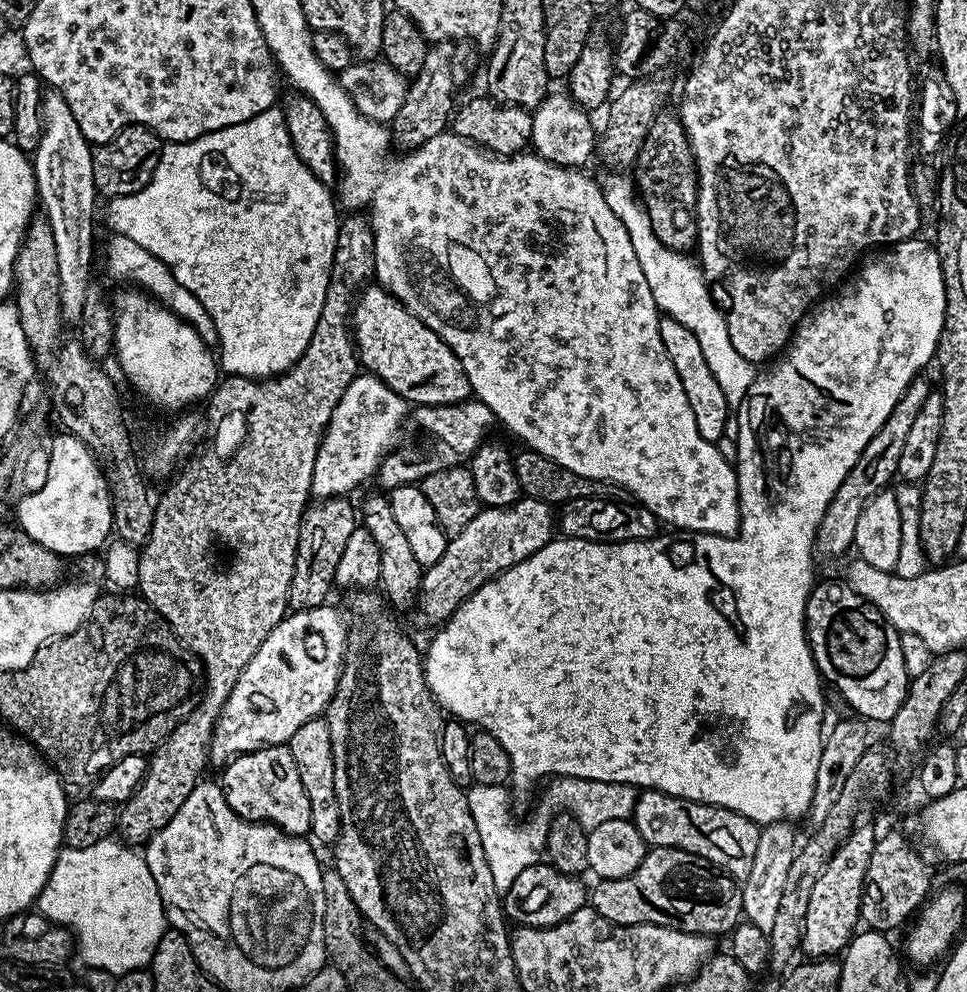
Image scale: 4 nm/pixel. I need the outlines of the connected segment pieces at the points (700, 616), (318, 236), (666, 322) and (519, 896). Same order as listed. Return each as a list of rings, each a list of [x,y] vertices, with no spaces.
[[[913,238],[898,242],[891,245],[890,250],[881,251],[884,253],[877,260],[872,260],[869,264],[864,265],[861,263],[839,285],[836,291],[840,292],[834,293],[833,296],[831,294],[825,295],[805,315],[804,319],[796,325],[796,330],[793,332],[791,340],[788,341],[786,347],[783,349],[782,355],[779,358],[773,359],[757,375],[756,381],[750,386],[748,397],[740,403],[738,409],[738,415],[740,417],[737,420],[735,417],[734,420],[735,428],[737,424],[736,431],[734,428],[734,437],[737,444],[737,460],[734,463],[734,467],[736,470],[736,485],[738,486],[738,494],[740,495],[740,531],[736,535],[715,536],[714,534],[706,534],[705,532],[672,534],[676,536],[657,534],[648,540],[621,540],[619,542],[554,538],[546,546],[542,546],[542,550],[530,554],[530,558],[526,558],[522,562],[510,566],[510,570],[506,570],[502,575],[495,576],[490,582],[483,584],[473,596],[466,598],[466,602],[462,602],[458,606],[456,612],[453,612],[447,620],[443,621],[441,628],[444,629],[429,642],[428,652],[426,648],[422,656],[424,681],[427,682],[428,689],[432,691],[432,697],[436,699],[437,704],[440,705],[441,709],[449,717],[455,718],[468,726],[479,726],[483,731],[494,734],[494,738],[498,738],[498,742],[502,742],[502,750],[506,750],[506,754],[510,757],[511,774],[509,776],[508,788],[510,798],[515,805],[520,806],[520,804],[529,798],[538,776],[553,776],[553,778],[577,776],[578,778],[597,780],[598,782],[631,784],[640,790],[665,792],[671,796],[680,796],[684,800],[699,800],[701,804],[714,804],[718,808],[729,808],[738,814],[742,814],[747,820],[753,820],[755,824],[761,826],[780,821],[796,822],[799,816],[801,819],[807,813],[808,807],[812,804],[812,799],[814,798],[814,780],[818,778],[818,762],[822,758],[822,746],[824,745],[826,735],[826,723],[824,724],[824,692],[820,689],[822,677],[820,671],[816,669],[816,663],[812,657],[812,649],[808,646],[808,629],[804,618],[806,606],[808,605],[808,596],[812,593],[812,589],[818,580],[818,577],[816,577],[817,557],[814,555],[816,531],[826,514],[830,502],[834,498],[834,494],[838,490],[838,486],[842,486],[842,478],[846,478],[846,474],[850,474],[854,462],[858,462],[858,454],[862,454],[862,450],[866,450],[866,442],[870,442],[870,438],[874,438],[874,434],[878,434],[882,422],[886,422],[886,418],[890,418],[890,410],[894,410],[898,398],[902,398],[902,394],[908,389],[910,382],[917,379],[918,374],[923,373],[920,371],[928,363],[930,365],[933,363],[936,347],[942,334],[942,326],[944,325],[946,290],[944,289],[942,266],[940,265],[940,259],[938,258],[935,247],[929,241],[927,244],[926,241],[920,239]]]
[[[273,106],[250,118],[246,122],[238,122],[234,126],[226,126],[222,130],[214,130],[196,140],[168,142],[161,147],[158,166],[150,178],[150,182],[142,190],[129,196],[114,196],[107,201],[108,224],[111,231],[118,236],[125,236],[138,242],[145,250],[150,250],[154,258],[166,262],[166,266],[174,274],[202,306],[206,306],[206,314],[214,322],[214,330],[218,338],[218,364],[225,368],[228,376],[245,376],[248,380],[263,380],[281,375],[300,361],[306,346],[310,346],[310,338],[314,334],[314,326],[318,326],[318,318],[322,314],[322,306],[326,302],[326,290],[332,280],[332,263],[336,253],[336,243],[340,233],[341,217],[336,216],[337,203],[330,193],[329,185],[324,184],[298,158],[284,121],[284,113]]]
[[[667,318],[660,321],[660,333],[662,346],[666,346],[666,354],[674,366],[674,374],[678,374],[678,382],[682,382],[682,390],[690,401],[690,411],[694,413],[698,434],[715,442],[729,431],[730,409],[726,402],[726,394],[722,394],[722,386],[718,386],[718,378],[714,378],[714,374],[710,374],[710,366],[706,366],[706,354],[702,354],[698,338],[694,338],[694,334],[690,334],[690,330],[686,330],[686,326],[682,326],[677,320]]]
[[[541,862],[534,866],[526,866],[518,878],[514,878],[514,886],[510,886],[502,896],[502,912],[513,925],[525,928],[555,928],[566,918],[573,916],[590,900],[590,892],[584,889],[580,876],[567,876],[558,869]]]

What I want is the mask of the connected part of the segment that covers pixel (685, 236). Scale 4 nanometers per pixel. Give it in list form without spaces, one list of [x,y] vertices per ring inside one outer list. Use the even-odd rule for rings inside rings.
[[[664,110],[657,116],[645,136],[645,141],[642,142],[634,165],[635,172],[634,184],[638,189],[638,199],[644,206],[644,213],[650,218],[652,233],[675,252],[687,253],[688,247],[693,247],[696,238],[696,221],[692,213],[696,202],[696,166],[692,158],[692,149],[688,146],[688,136],[684,133],[679,115],[672,113],[671,116],[668,110]]]

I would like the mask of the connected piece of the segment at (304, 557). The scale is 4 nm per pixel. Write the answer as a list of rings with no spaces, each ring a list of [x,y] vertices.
[[[320,498],[311,506],[304,509],[304,518],[300,522],[300,537],[294,558],[294,574],[288,583],[289,609],[304,612],[307,608],[319,608],[325,603],[328,591],[333,591],[334,579],[338,568],[338,558],[342,558],[342,550],[346,550],[346,542],[350,534],[358,527],[358,512],[352,508],[348,498]]]

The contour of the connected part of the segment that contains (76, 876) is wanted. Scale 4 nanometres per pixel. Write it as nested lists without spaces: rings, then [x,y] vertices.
[[[109,838],[94,842],[94,846],[81,848],[64,846],[56,856],[50,878],[46,886],[42,886],[35,907],[40,908],[45,921],[71,931],[78,956],[80,952],[88,968],[101,968],[113,974],[129,972],[151,965],[158,942],[166,931],[164,903],[151,878],[150,866],[144,860],[143,851],[119,839]]]

